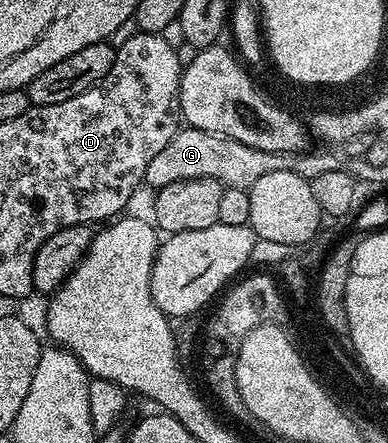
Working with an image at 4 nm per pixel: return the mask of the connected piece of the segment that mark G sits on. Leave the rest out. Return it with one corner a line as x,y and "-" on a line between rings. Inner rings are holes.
181,126
171,142
167,142
167,146
163,146
163,150
159,150
155,158
151,158
151,166
147,166
144,183
150,184
150,189
156,190
191,178
215,178
226,188
250,189
255,182
259,182
259,178
263,178
263,174
290,172
311,181
319,178
319,174
324,174
326,170
339,170
343,167
342,161
337,160
333,152
312,152
255,150
255,146
243,146
243,142
235,142
217,132

